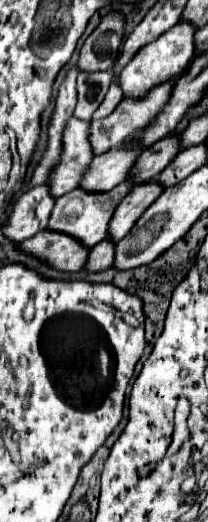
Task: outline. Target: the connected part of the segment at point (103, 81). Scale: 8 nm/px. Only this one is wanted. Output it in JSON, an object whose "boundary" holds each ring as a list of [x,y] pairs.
{"boundary":[[[80,70],[78,72],[78,104],[76,104],[74,116],[82,120],[90,120],[94,110],[100,106],[102,98],[106,96],[110,82],[112,82],[110,72],[88,74]]]}

